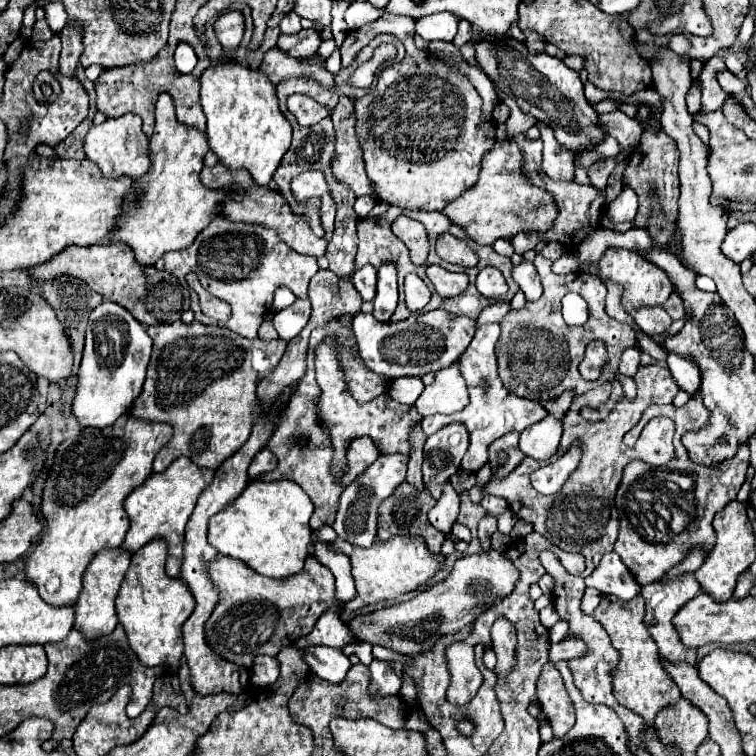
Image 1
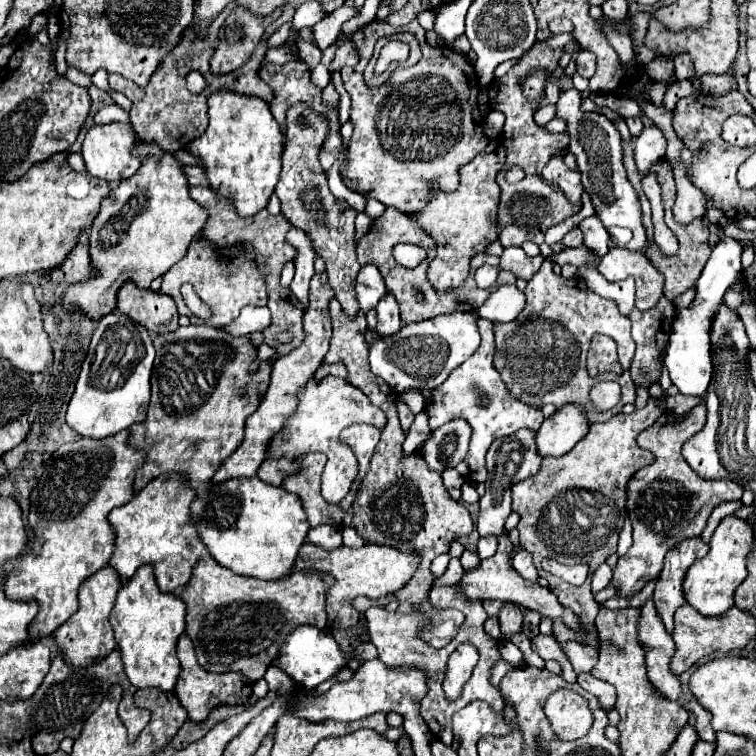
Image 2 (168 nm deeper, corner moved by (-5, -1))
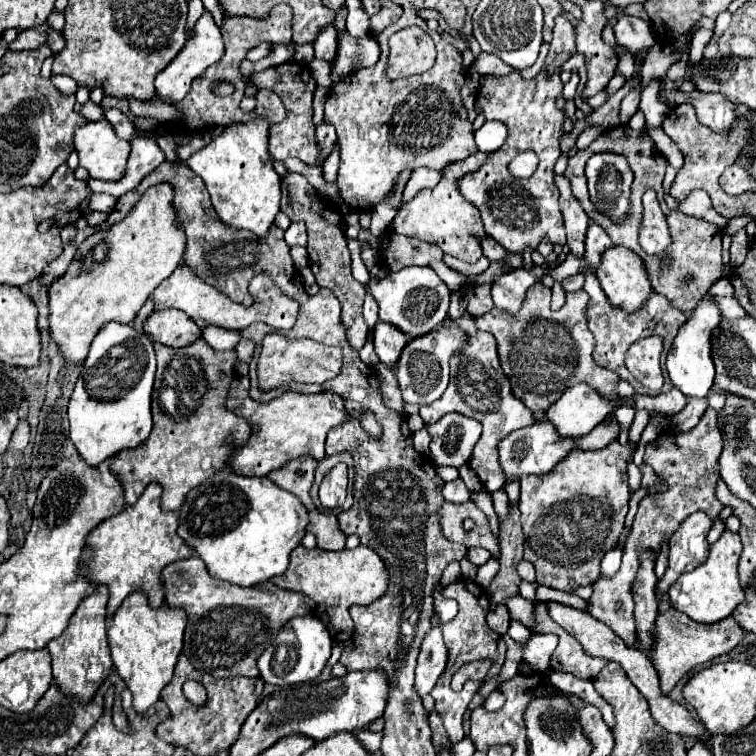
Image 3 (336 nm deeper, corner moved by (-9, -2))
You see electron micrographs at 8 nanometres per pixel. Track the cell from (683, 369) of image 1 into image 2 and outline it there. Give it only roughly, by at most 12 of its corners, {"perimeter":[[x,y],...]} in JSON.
{"perimeter":[[744,242],[712,250],[694,302],[676,312],[664,364],[686,396],[712,378],[710,322]]}

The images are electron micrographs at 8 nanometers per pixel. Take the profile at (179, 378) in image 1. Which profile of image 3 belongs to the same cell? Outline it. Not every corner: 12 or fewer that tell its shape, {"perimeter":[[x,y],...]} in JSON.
{"perimeter":[[154,341],[154,427],[116,455],[128,505],[162,511],[226,467],[250,423],[222,407],[234,351]]}

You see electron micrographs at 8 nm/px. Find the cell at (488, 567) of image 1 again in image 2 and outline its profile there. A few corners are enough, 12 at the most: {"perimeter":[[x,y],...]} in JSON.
{"perimeter":[[512,542],[464,570],[456,584],[468,600],[504,600],[580,630],[548,588],[512,566]]}

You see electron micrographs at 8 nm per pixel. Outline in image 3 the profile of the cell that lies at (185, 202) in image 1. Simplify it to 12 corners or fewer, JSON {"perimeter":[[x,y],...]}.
{"perimeter":[[174,191],[90,235],[48,291],[50,341],[80,365],[182,261]]}

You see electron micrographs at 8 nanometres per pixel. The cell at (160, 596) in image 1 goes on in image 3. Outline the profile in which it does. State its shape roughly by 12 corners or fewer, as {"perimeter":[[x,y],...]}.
{"perimeter":[[140,591],[108,623],[114,669],[148,711],[182,653],[186,613]]}

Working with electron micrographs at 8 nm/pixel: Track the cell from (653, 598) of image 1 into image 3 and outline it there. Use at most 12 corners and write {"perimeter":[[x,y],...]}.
{"perimeter":[[698,511],[670,537],[670,565],[658,589],[668,587],[708,557],[714,519]]}

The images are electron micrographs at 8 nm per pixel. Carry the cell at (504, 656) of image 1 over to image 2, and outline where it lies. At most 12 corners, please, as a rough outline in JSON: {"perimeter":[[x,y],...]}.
{"perimeter":[[506,604],[500,614],[504,636],[522,630],[522,612],[516,604]]}

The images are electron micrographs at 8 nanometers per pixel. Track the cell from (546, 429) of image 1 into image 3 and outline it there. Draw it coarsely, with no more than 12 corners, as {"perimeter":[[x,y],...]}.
{"perimeter":[[570,387],[546,417],[562,437],[582,437],[632,397]]}

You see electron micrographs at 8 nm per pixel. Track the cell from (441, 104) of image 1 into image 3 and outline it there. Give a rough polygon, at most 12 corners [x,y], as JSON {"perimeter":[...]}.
{"perimeter":[[436,31],[430,71],[382,83],[374,67],[330,89],[340,197],[372,209],[406,167],[478,151],[456,117],[462,53]]}

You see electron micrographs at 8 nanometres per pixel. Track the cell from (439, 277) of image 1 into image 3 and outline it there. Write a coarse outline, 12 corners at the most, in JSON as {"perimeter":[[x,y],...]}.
{"perimeter":[[478,151],[406,201],[392,229],[476,263],[478,209],[456,181],[482,167]]}

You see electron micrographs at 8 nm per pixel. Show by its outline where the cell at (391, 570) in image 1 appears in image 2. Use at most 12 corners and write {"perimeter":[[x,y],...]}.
{"perimeter":[[306,542],[294,570],[328,570],[328,628],[358,624],[356,596],[386,598],[408,584],[420,554],[366,544]]}

